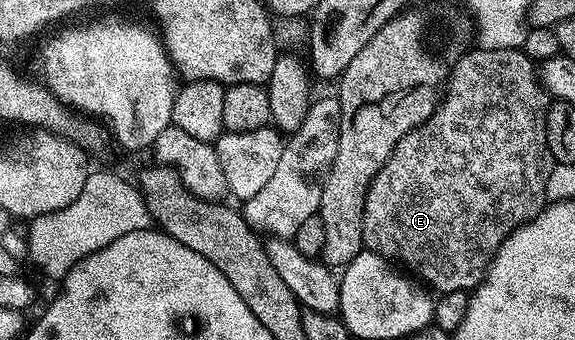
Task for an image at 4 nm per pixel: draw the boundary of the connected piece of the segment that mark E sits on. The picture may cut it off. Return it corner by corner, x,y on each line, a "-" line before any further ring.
478,47
472,48
472,53
464,52
462,56
456,60
451,66
449,80
446,82
445,88
441,93
441,100
436,105
431,118
424,125
419,125
413,131
409,131
404,135
397,144
395,150
389,155
389,159
379,168
379,173
371,180
371,185
367,188
365,195
365,211
363,212
363,244
370,252
381,255
387,261
394,263
396,266
402,267
408,274
414,275
424,286
430,287
436,294
448,293
449,291
471,291
475,286
483,280
483,276
487,274
487,267
491,260
495,257
495,252
499,250
499,245
510,235
514,229
518,229
525,221
531,221
536,215
543,210
548,204
547,200
547,184
549,183
549,171
553,164
551,148
547,142
547,110
549,108
549,94
543,90
543,86
539,84
537,78
537,69
533,61
526,56
522,48
518,49
481,49

